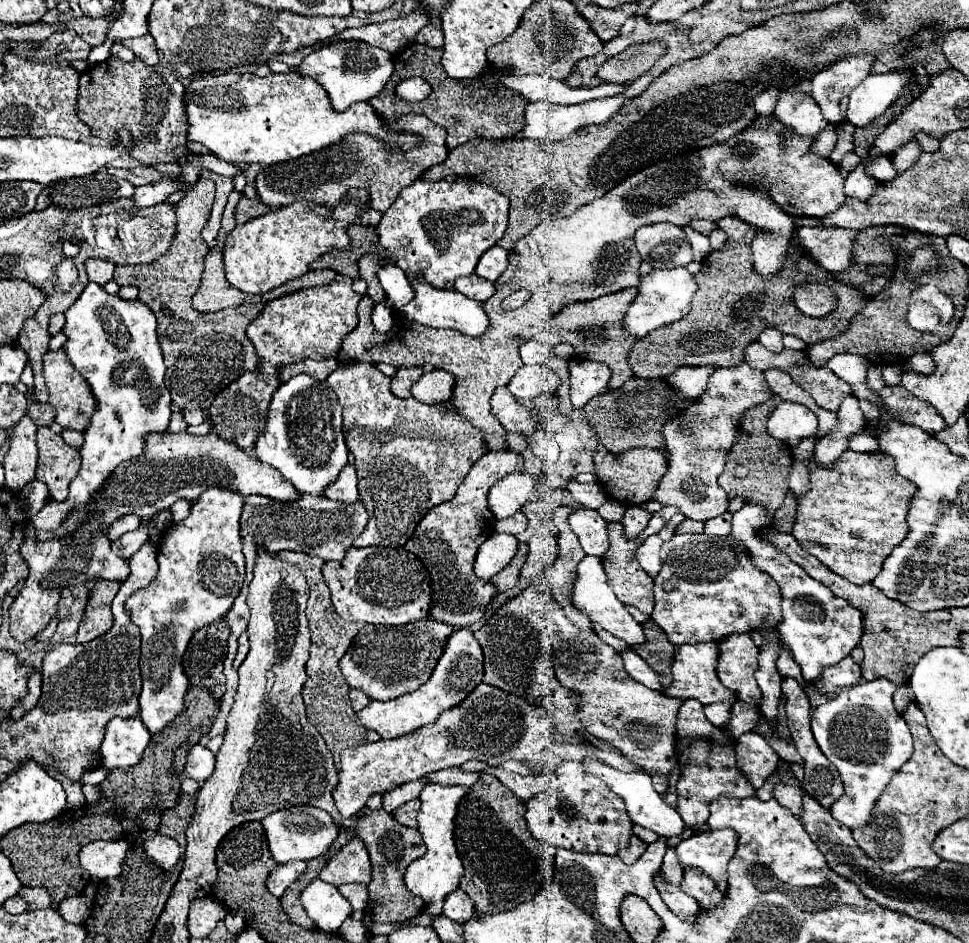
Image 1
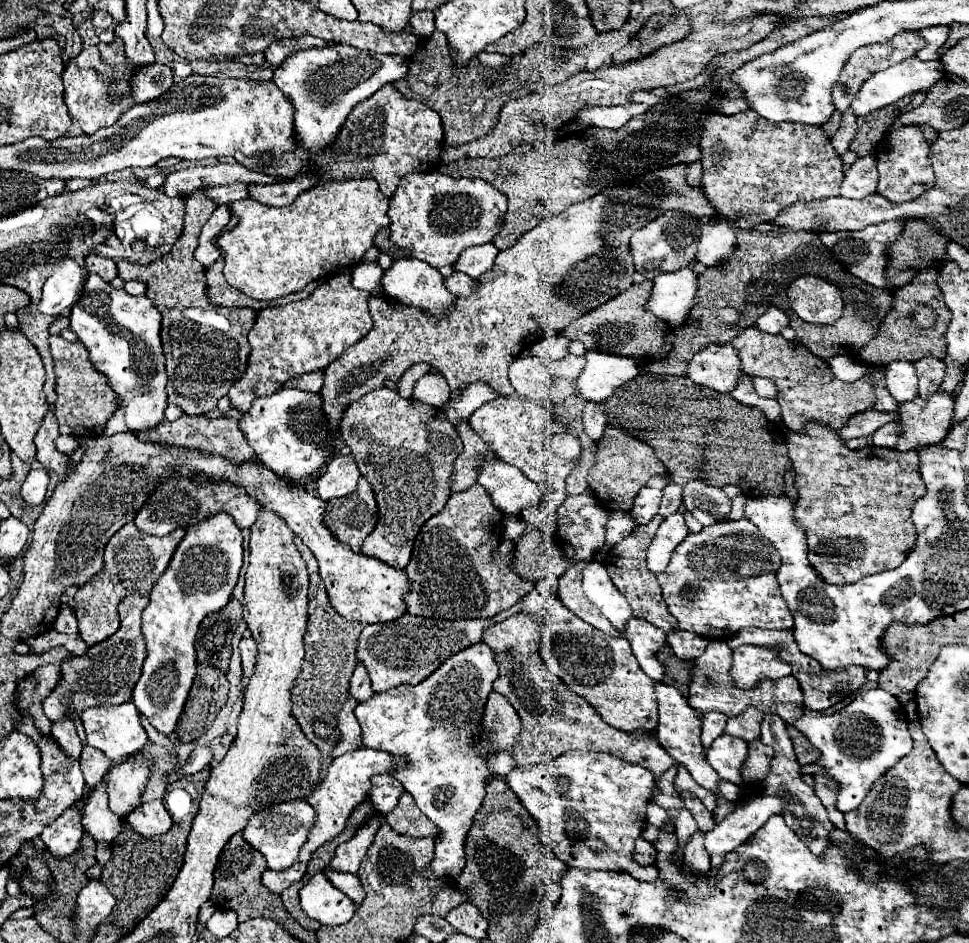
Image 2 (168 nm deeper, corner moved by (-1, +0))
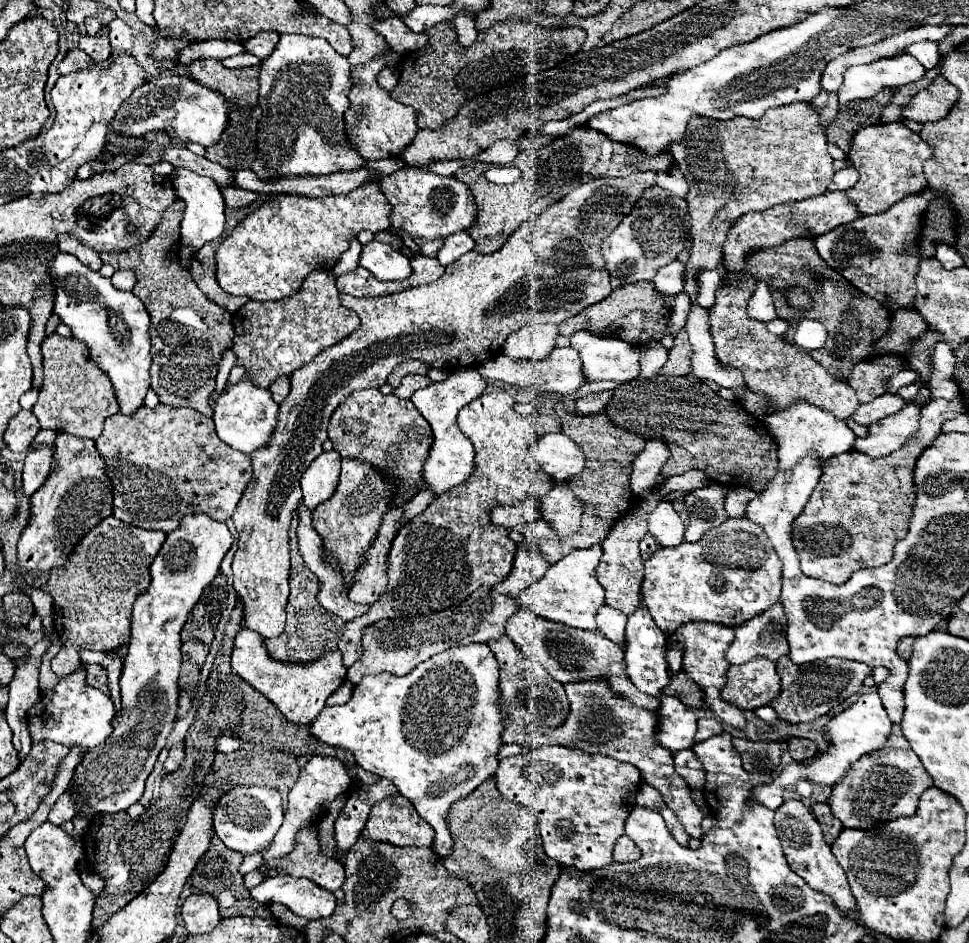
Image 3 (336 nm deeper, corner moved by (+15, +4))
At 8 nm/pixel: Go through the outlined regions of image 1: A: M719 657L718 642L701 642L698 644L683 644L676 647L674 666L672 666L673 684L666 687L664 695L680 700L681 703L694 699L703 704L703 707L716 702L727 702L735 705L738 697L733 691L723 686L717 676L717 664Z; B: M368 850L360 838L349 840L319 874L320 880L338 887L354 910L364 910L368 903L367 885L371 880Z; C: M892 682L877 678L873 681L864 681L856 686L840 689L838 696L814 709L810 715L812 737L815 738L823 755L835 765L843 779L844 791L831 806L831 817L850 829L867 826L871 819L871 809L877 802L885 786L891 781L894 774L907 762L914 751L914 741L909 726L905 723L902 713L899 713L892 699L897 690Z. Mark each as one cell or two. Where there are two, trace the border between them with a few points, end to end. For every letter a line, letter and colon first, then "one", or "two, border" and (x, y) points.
A: one
B: two, border (366, 885), (347, 882), (337, 886)
C: one

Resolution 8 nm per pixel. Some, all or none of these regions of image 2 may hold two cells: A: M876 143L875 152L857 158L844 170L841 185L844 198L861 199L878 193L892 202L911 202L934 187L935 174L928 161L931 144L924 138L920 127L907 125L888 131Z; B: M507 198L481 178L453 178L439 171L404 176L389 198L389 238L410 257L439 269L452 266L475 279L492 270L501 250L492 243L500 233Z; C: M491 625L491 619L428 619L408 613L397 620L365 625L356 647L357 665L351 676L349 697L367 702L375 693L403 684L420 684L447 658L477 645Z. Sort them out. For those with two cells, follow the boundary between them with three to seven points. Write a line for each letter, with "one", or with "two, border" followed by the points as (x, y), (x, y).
A: two, border (876, 152), (876, 170), (878, 175), (875, 187), (876, 192)
B: two, border (491, 243), (471, 245), (459, 256), (453, 266)
C: two, border (357, 663), (359, 662), (364, 667), (374, 693)

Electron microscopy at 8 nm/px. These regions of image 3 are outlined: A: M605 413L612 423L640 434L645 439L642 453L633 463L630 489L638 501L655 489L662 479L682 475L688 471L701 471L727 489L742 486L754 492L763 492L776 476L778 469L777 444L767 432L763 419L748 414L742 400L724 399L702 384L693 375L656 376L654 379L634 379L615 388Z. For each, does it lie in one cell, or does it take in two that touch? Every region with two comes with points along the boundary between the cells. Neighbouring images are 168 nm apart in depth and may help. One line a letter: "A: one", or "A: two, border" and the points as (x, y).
A: two, border (645, 439), (650, 436), (658, 437), (668, 447), (670, 455), (660, 470), (662, 478)

